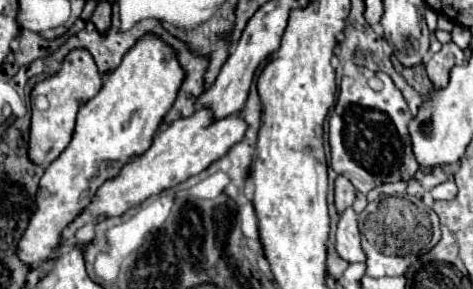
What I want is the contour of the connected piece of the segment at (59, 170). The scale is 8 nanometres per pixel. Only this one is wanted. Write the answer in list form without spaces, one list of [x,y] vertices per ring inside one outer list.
[[[144,34],[122,58],[120,66],[112,70],[104,78],[104,84],[100,92],[82,104],[78,110],[78,120],[76,120],[76,130],[66,146],[66,150],[46,168],[44,176],[40,178],[40,188],[38,188],[38,198],[36,198],[36,212],[30,218],[30,224],[22,236],[22,242],[18,246],[18,254],[22,254],[24,262],[30,262],[30,268],[36,268],[38,264],[46,262],[54,250],[60,244],[60,234],[62,230],[92,202],[96,190],[110,178],[116,178],[122,166],[132,160],[134,156],[140,156],[152,146],[154,134],[160,128],[162,118],[166,112],[172,108],[176,94],[180,90],[180,84],[184,80],[184,68],[180,66],[176,58],[176,50],[162,42],[156,34]]]

